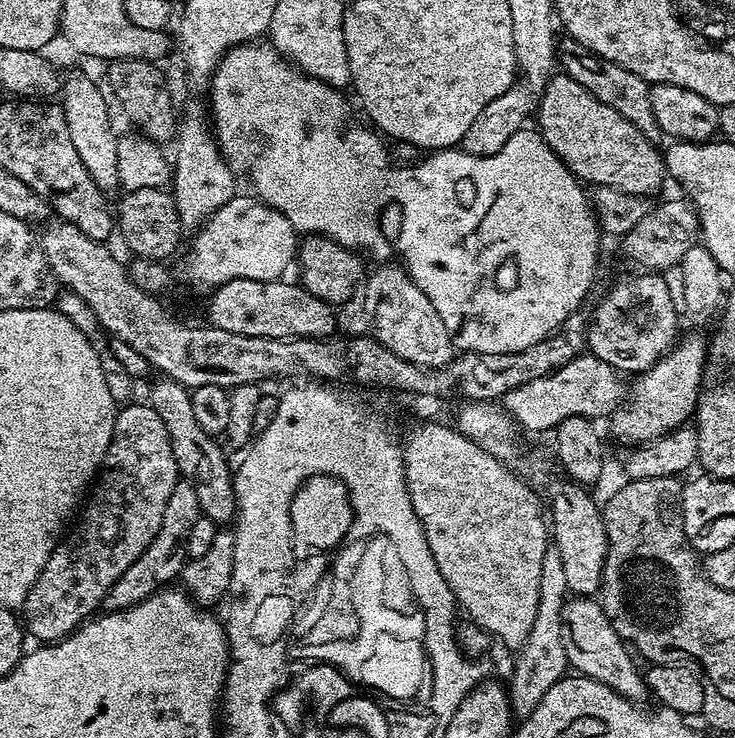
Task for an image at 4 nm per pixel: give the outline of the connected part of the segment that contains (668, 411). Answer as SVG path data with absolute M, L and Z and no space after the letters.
M692 336L682 340L669 348L657 364L633 379L636 381L628 392L628 401L624 405L621 403L611 413L607 421L608 428L618 443L628 444L627 446L647 444L649 440L656 440L659 436L689 423L696 411L696 403L700 400L704 383L706 348Z

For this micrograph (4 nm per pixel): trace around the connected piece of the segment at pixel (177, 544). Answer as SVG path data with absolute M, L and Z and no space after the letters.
M177 479L174 491L166 502L166 510L162 513L162 526L158 526L158 534L154 534L154 542L150 542L150 546L146 546L146 550L138 554L138 559L132 565L126 566L122 578L118 578L114 586L110 586L102 605L103 611L121 612L133 608L153 596L155 592L169 587L173 583L172 579L175 576L177 579L183 573L184 565L189 561L186 538L190 538L190 530L201 515L198 494L194 486L188 480Z

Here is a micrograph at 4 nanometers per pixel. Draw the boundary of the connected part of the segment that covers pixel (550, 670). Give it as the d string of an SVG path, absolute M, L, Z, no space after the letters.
M550 550L542 558L542 582L538 586L538 614L534 614L534 626L530 626L530 634L524 640L524 647L519 649L516 669L512 672L510 696L512 710L517 717L523 718L532 713L542 702L546 690L554 686L554 682L563 680L569 671L568 649L564 639L564 606L570 598L566 586L566 574L562 567L562 556Z

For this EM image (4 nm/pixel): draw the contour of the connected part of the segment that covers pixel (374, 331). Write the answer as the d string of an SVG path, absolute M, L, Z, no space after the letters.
M388 264L370 276L362 284L364 312L372 323L371 335L376 337L379 344L398 354L398 358L426 367L442 367L451 362L454 357L452 335L446 330L446 326L442 326L442 318L438 318L438 310L434 310L430 298L422 294L407 271L403 267L395 268Z

